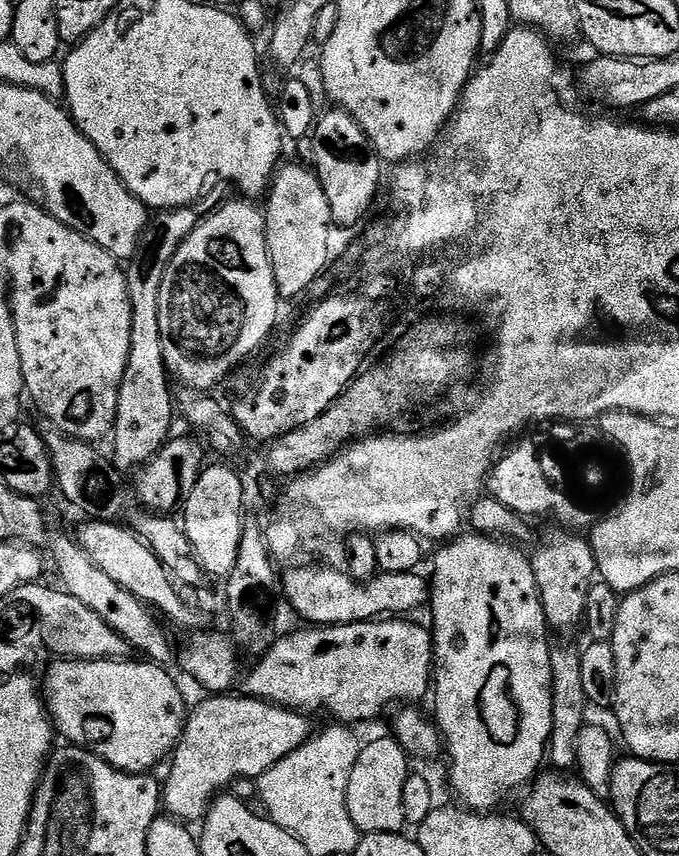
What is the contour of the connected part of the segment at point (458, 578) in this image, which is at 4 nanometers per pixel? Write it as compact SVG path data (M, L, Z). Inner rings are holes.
M479 534L457 535L447 541L436 552L436 569L430 572L430 609L432 608L432 650L434 653L434 696L436 692L436 716L434 723L442 737L443 747L448 752L448 760L452 769L448 776L452 779L452 788L465 809L475 810L478 813L491 813L499 809L499 804L511 794L515 788L523 789L531 785L541 771L540 763L546 760L549 749L548 739L552 737L552 654L548 648L548 619L544 617L538 582L534 578L532 561L527 555L523 556L515 543L494 536Z

